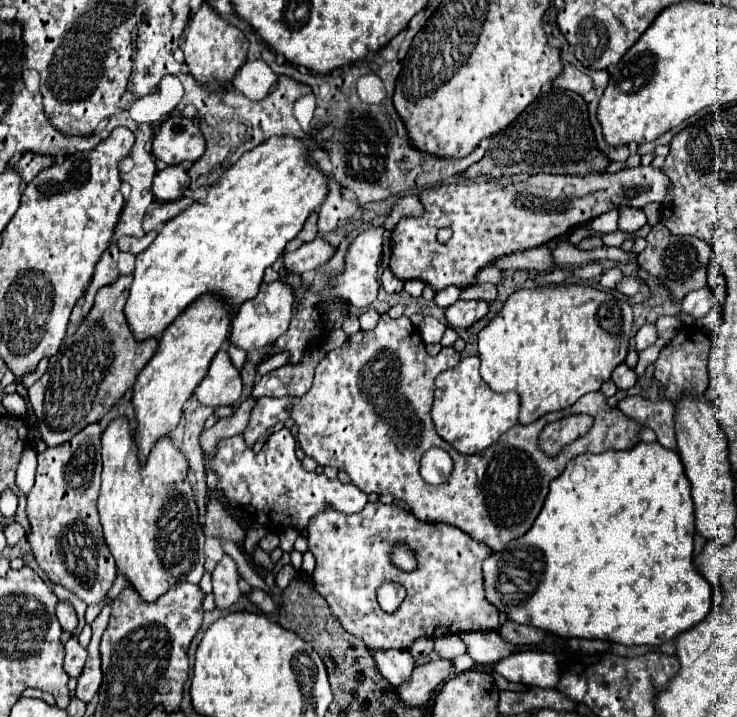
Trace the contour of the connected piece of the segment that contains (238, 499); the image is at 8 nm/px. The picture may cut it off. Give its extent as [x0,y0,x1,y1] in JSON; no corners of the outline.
[205,428,369,530]

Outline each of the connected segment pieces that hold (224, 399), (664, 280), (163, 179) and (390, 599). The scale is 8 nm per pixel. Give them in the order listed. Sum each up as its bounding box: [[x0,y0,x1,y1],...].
[[195,348,243,408],[637,222,713,300],[153,166,189,202],[377,582,405,613]]

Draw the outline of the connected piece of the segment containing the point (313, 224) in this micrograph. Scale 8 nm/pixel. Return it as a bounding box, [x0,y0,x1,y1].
[299,214,317,242]

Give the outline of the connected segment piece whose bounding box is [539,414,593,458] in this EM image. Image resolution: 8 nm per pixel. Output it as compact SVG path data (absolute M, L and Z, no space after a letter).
M573 414L565 416L557 422L551 422L545 426L545 430L539 436L539 446L547 456L557 456L569 442L577 440L581 434L589 432L589 426L593 426L593 418L585 414Z

